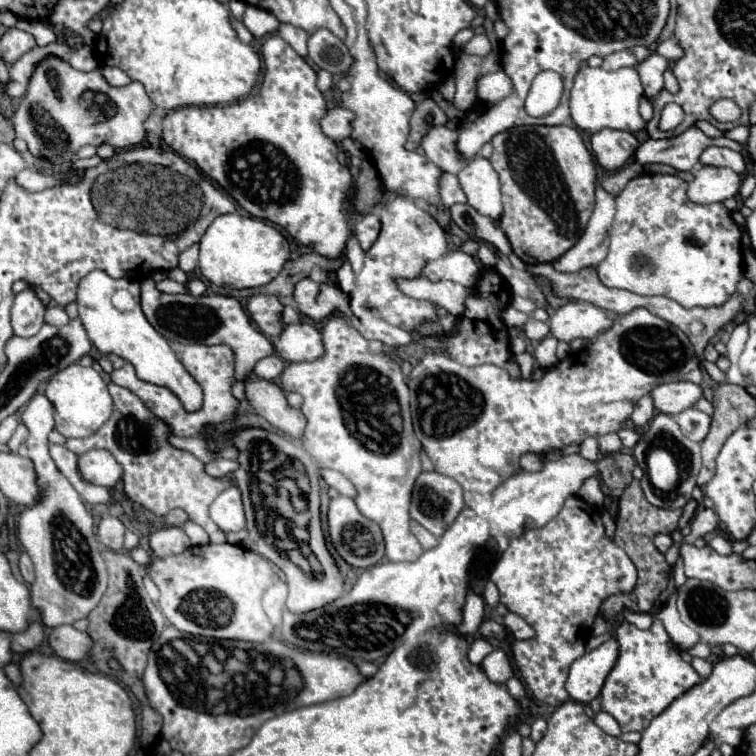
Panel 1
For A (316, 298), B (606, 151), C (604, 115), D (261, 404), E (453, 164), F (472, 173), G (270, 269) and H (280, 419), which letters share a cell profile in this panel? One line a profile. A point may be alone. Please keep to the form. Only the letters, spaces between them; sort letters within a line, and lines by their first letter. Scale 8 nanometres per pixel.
A
B
C
D H
E
F
G

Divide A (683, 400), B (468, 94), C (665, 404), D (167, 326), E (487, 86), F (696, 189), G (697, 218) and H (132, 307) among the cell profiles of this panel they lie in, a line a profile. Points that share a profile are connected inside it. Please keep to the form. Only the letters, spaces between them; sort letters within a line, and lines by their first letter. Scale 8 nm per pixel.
A C
B
D
E
F
G
H

